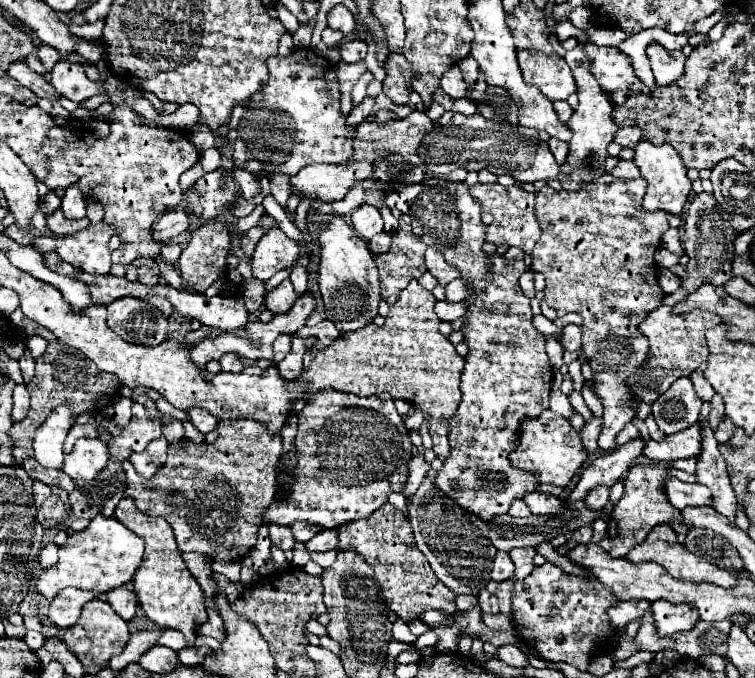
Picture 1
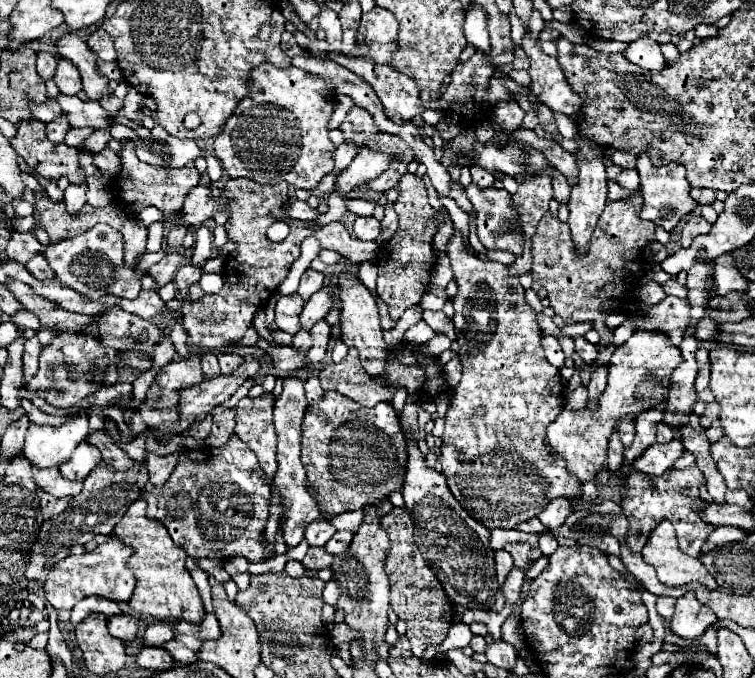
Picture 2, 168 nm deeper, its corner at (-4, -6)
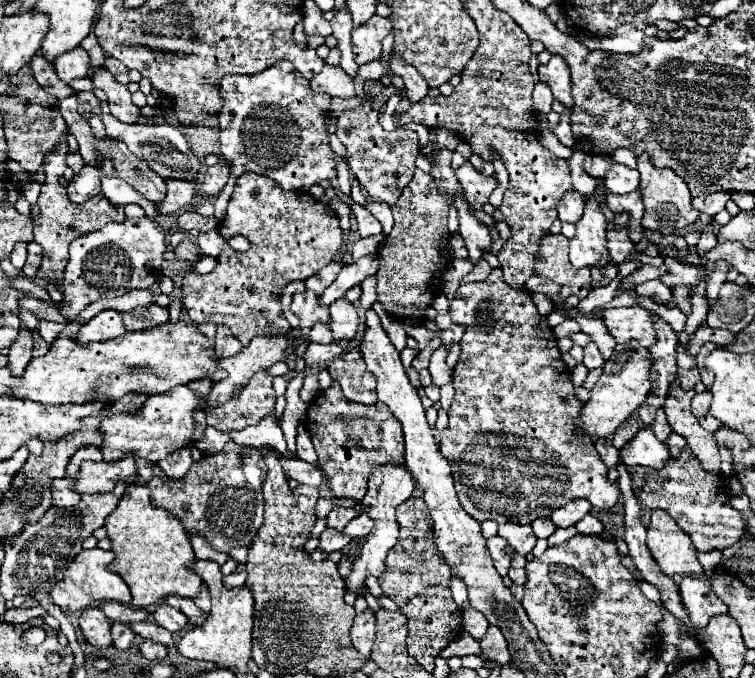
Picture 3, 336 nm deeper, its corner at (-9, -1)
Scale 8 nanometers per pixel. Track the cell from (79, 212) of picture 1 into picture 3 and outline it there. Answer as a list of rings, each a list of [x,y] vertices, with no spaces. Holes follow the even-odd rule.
[[[90,164],[84,166],[84,170],[74,174],[74,178],[68,182],[66,190],[68,190],[68,198],[76,204],[82,204],[82,202],[90,200],[92,196],[100,194],[100,174],[98,174],[98,170]]]

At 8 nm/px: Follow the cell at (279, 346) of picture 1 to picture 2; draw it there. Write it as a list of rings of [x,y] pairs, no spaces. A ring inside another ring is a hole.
[[[301,329],[295,337],[293,337],[293,347],[297,351],[309,351],[313,347],[313,339],[311,339],[311,333],[307,329]]]

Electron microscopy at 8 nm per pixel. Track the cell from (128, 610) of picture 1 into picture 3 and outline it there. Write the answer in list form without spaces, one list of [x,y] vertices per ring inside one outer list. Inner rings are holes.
[[[112,622],[112,642],[116,648],[126,650],[132,646],[136,634],[130,630],[130,624],[126,622]]]

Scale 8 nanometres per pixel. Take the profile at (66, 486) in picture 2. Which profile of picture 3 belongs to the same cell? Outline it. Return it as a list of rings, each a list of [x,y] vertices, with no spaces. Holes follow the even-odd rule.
[[[126,456],[118,462],[82,462],[76,478],[74,490],[78,494],[108,492],[118,480],[130,480],[136,476],[134,456]]]

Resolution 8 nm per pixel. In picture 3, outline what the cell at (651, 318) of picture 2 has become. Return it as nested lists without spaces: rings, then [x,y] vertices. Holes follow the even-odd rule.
[[[634,304],[630,308],[608,308],[602,314],[608,332],[616,338],[616,342],[626,342],[636,338],[642,346],[654,346],[654,314],[652,310]]]

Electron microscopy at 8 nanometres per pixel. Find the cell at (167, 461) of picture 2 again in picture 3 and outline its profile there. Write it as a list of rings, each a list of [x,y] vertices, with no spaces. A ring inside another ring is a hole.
[[[182,448],[176,450],[174,454],[170,454],[170,458],[164,458],[162,462],[158,462],[158,466],[164,470],[164,474],[168,478],[182,478],[186,474],[186,470],[192,464],[192,456],[190,456],[190,448]]]

